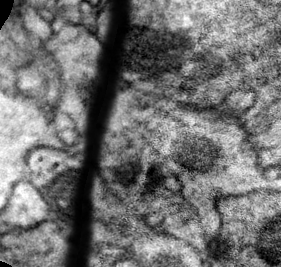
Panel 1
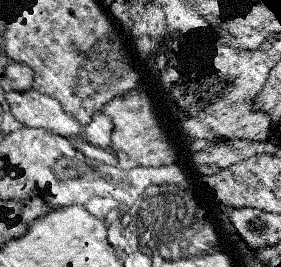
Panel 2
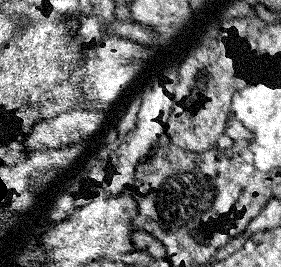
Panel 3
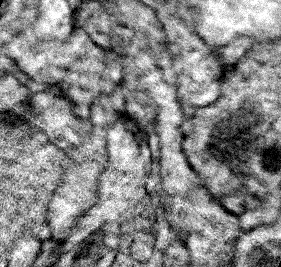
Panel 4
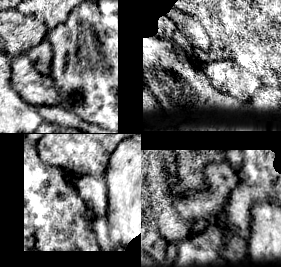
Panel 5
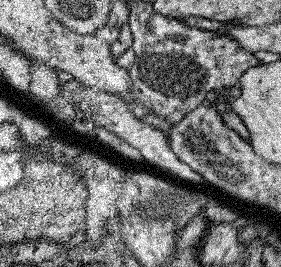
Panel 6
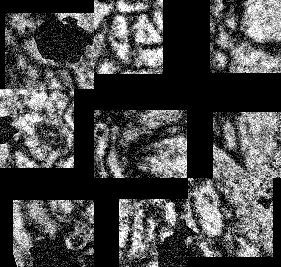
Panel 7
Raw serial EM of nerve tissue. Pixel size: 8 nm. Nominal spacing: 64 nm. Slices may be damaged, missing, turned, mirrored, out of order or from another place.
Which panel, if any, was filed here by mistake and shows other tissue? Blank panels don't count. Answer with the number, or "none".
none

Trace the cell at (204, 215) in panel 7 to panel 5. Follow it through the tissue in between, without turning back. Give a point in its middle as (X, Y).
(237, 81)

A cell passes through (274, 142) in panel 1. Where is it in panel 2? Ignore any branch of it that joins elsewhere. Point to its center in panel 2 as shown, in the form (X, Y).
(211, 6)

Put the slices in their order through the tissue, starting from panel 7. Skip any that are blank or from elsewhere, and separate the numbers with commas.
7, 5, 4, 3, 6, 2, 1

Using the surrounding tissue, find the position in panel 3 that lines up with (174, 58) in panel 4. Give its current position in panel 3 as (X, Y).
(197, 81)

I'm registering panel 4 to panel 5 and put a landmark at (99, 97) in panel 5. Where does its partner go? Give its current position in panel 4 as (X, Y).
(266, 134)

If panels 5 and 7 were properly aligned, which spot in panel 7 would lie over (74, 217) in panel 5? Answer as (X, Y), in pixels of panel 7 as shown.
(35, 66)

